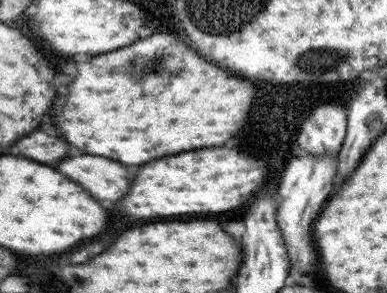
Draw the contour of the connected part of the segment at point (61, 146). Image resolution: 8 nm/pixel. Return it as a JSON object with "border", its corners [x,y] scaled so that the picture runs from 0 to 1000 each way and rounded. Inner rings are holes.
{"border":[[[83,447],[72,468],[41,488],[41,509],[67,536],[109,556],[140,556],[176,536],[176,488],[155,468],[129,468],[109,447]]]}

